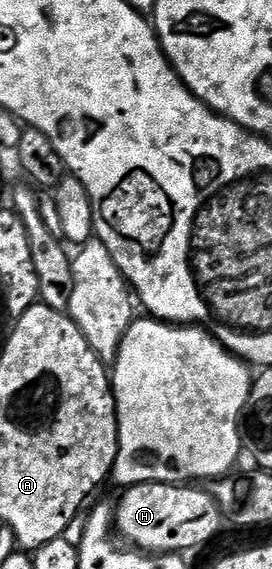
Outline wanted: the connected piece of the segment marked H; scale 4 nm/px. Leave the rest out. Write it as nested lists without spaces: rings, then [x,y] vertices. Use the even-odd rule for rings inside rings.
[[[140,483],[127,488],[114,507],[114,527],[125,544],[145,553],[188,553],[191,547],[208,543],[220,531],[222,508],[207,490],[199,491],[196,485],[177,485],[175,483]]]

